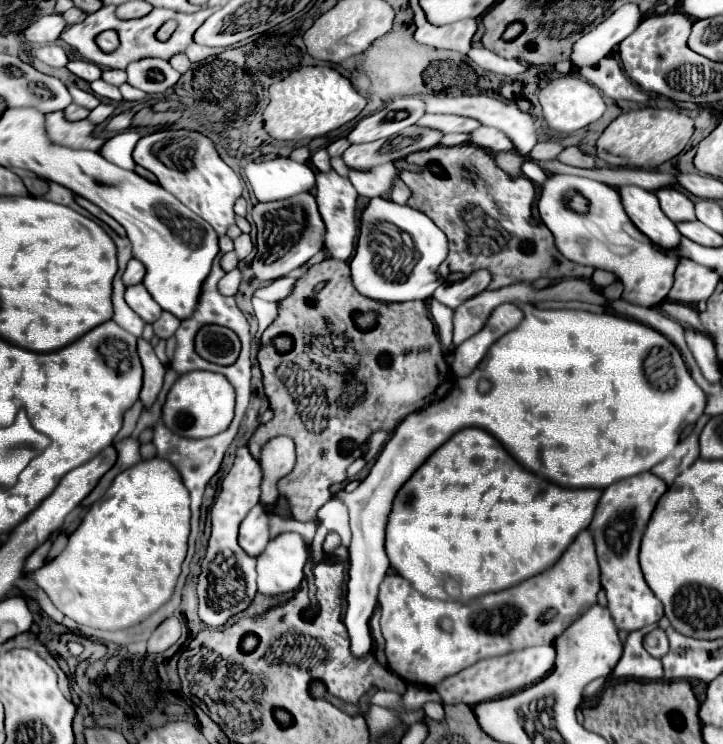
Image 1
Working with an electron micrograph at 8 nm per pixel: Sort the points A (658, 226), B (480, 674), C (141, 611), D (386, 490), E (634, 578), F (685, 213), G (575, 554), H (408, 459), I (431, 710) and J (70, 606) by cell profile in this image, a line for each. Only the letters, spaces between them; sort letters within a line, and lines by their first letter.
A
B
C J
D H
E
F
G
I

